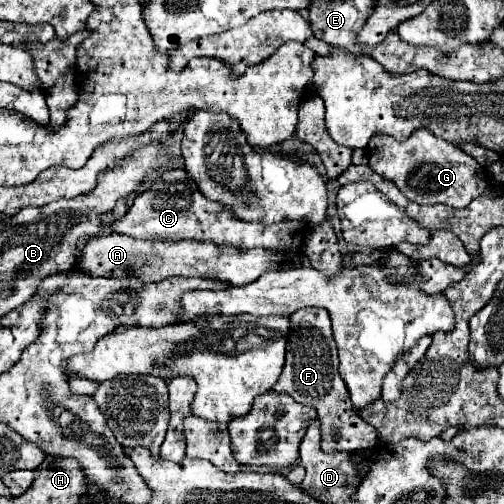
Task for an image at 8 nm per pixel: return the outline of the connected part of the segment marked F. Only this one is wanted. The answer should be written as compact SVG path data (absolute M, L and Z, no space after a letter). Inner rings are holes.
M303 309L291 315L291 331L287 341L287 359L279 381L275 383L277 393L291 395L297 403L307 407L315 407L319 423L321 423L321 449L325 453L347 451L355 453L359 449L371 449L377 445L375 429L365 423L359 413L355 413L347 385L339 375L339 359L335 353L335 341L331 333L329 313L323 309ZM333 431L341 433L341 439L333 439Z

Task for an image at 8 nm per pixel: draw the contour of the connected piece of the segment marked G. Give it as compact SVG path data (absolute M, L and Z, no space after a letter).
M427 129L415 131L405 141L397 141L389 135L375 135L367 147L369 167L393 181L407 199L419 205L443 203L451 207L467 207L489 185L487 171L473 157L469 157L459 145L431 135Z

